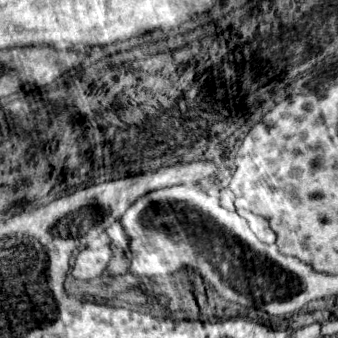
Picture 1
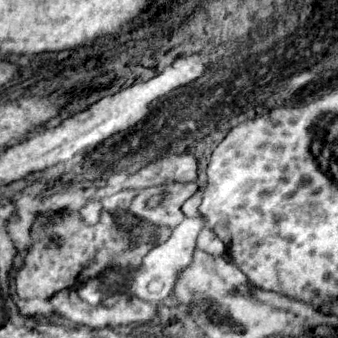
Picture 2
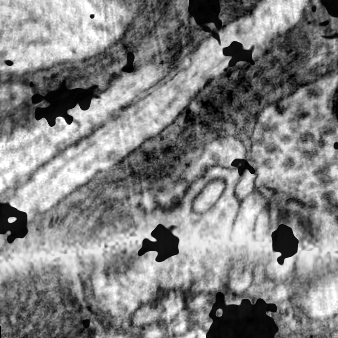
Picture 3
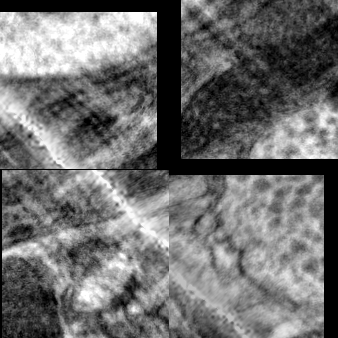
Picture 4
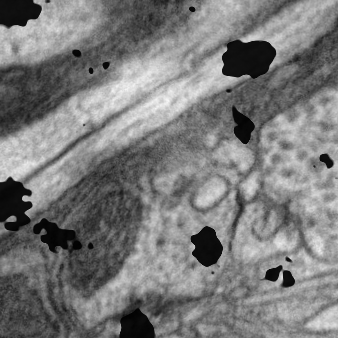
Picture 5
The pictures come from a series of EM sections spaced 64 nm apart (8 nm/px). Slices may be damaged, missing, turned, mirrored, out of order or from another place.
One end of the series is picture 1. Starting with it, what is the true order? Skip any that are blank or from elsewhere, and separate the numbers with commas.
1, 4, 2, 3, 5

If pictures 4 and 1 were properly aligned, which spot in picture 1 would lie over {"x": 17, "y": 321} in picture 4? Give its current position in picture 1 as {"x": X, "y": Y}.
{"x": 12, "y": 301}

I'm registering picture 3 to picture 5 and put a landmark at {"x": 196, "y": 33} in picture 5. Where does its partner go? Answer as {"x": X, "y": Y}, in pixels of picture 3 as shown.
{"x": 190, "y": 27}

